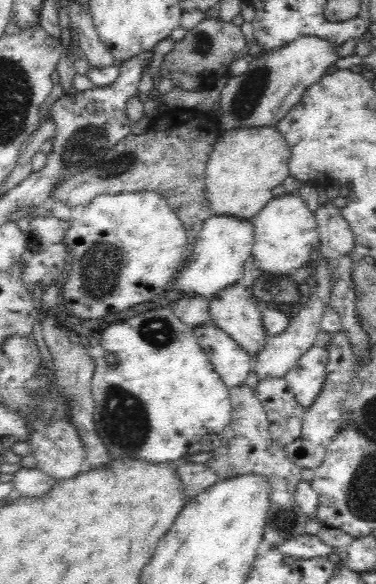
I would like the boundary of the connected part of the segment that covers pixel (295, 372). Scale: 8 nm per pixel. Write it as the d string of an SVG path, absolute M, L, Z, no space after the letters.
M319 343L310 347L282 376L299 404L308 407L319 394L324 381L327 353Z

